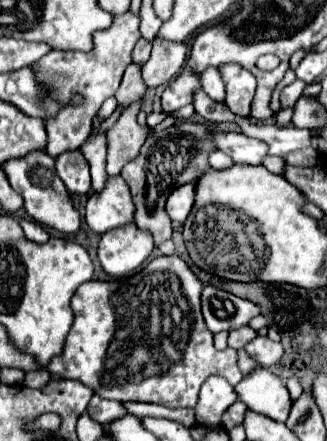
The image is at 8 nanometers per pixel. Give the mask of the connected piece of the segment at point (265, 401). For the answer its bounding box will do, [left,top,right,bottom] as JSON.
[234,368,292,422]

